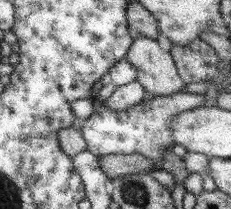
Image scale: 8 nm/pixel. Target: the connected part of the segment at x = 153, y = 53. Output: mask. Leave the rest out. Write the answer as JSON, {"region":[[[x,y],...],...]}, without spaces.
{"region":[[[132,33],[132,44],[124,59],[136,68],[135,82],[149,97],[168,97],[185,91],[172,55],[162,50],[153,38]]]}

